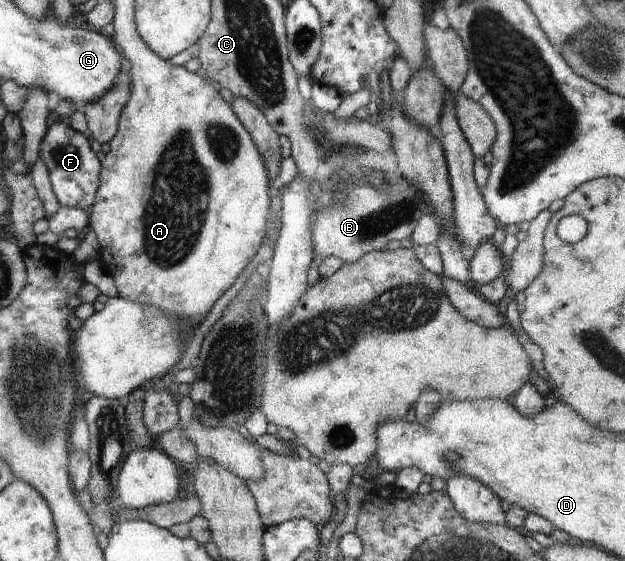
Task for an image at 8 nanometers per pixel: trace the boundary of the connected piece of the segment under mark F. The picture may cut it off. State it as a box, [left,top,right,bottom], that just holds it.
[39,118,102,212]

